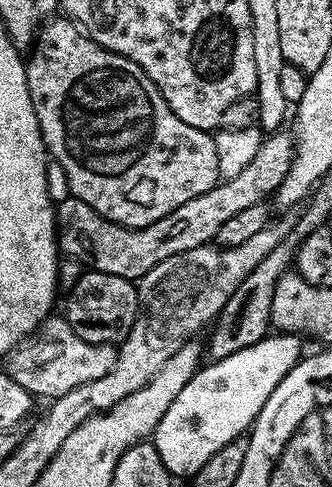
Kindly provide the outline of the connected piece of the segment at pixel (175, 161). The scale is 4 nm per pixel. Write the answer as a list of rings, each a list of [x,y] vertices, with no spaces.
[[[67,17],[49,19],[40,28],[30,54],[32,56],[27,56],[26,59],[28,92],[30,93],[30,101],[34,105],[34,113],[38,117],[44,145],[48,149],[49,156],[56,159],[62,165],[62,169],[66,169],[66,181],[70,181],[73,196],[86,201],[86,205],[90,205],[90,209],[102,213],[102,217],[120,223],[123,227],[145,227],[162,217],[166,217],[166,213],[178,209],[178,205],[186,205],[186,201],[191,201],[193,197],[198,197],[216,186],[221,176],[213,136],[209,132],[194,129],[190,125],[186,125],[186,121],[179,119],[170,109],[170,105],[166,105],[166,101],[160,90],[154,85],[154,81],[150,81],[150,77],[146,77],[146,73],[141,67],[134,65],[134,61],[130,61],[113,51],[107,51],[105,47],[94,42],[89,35],[85,35],[81,31],[79,23],[73,23]]]

